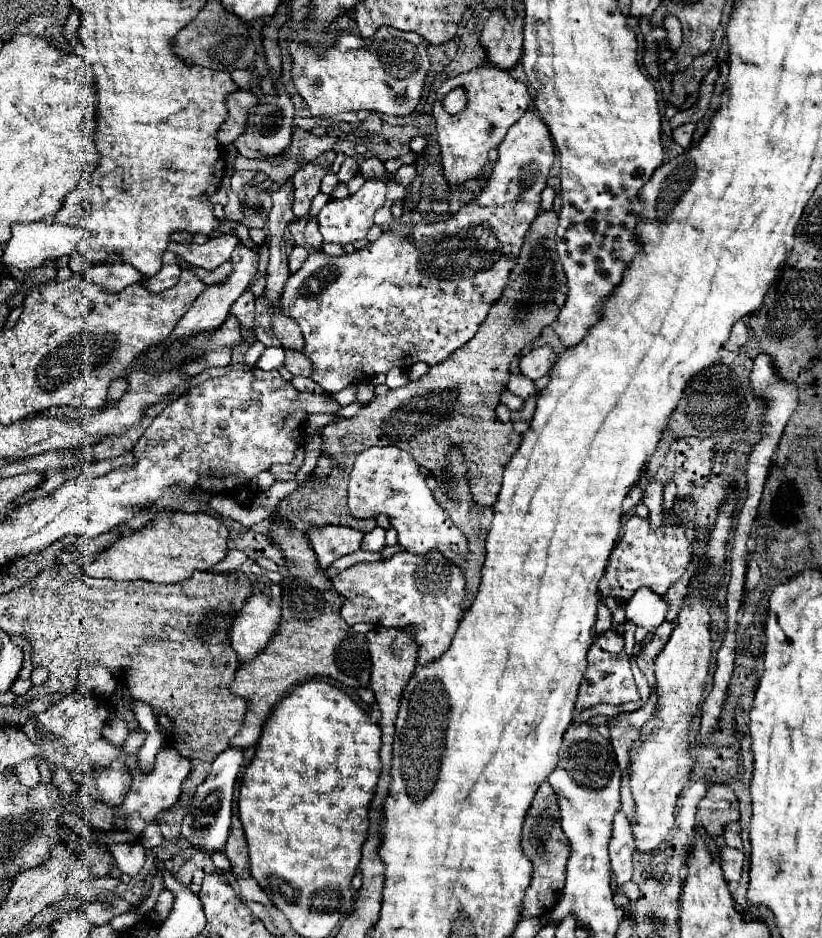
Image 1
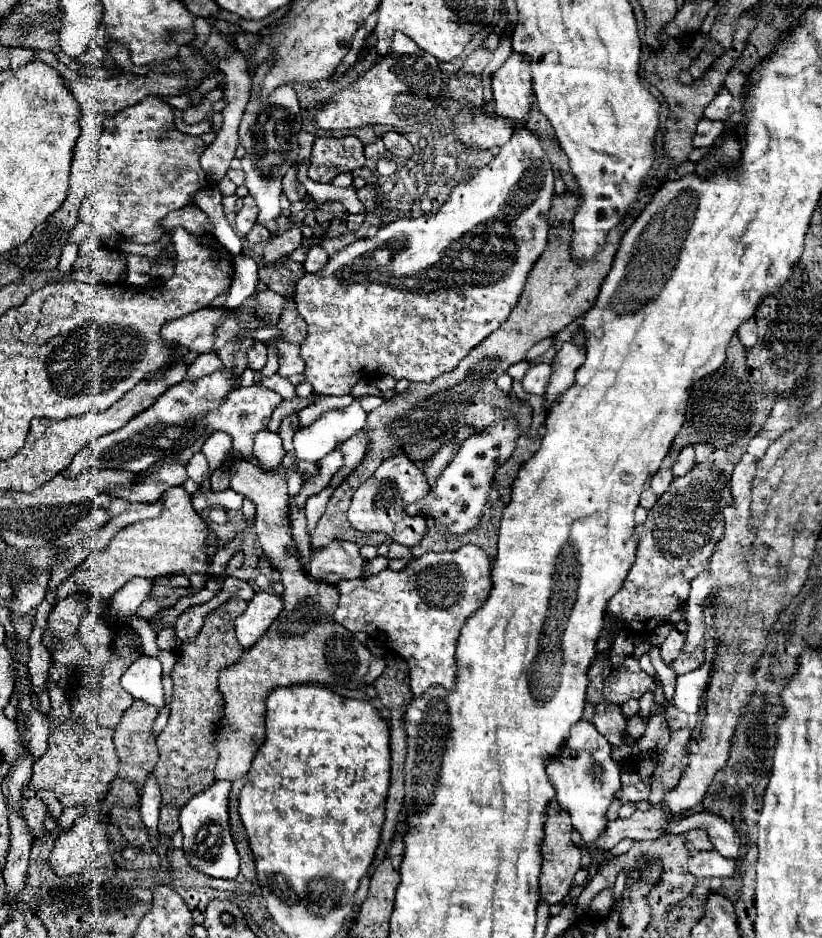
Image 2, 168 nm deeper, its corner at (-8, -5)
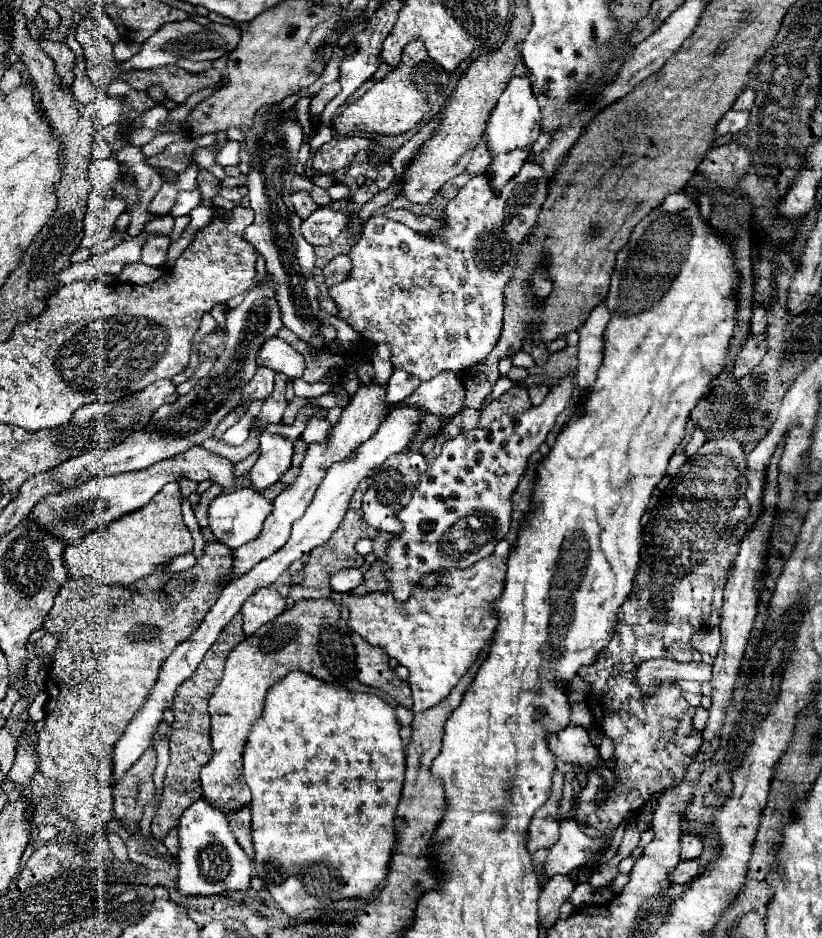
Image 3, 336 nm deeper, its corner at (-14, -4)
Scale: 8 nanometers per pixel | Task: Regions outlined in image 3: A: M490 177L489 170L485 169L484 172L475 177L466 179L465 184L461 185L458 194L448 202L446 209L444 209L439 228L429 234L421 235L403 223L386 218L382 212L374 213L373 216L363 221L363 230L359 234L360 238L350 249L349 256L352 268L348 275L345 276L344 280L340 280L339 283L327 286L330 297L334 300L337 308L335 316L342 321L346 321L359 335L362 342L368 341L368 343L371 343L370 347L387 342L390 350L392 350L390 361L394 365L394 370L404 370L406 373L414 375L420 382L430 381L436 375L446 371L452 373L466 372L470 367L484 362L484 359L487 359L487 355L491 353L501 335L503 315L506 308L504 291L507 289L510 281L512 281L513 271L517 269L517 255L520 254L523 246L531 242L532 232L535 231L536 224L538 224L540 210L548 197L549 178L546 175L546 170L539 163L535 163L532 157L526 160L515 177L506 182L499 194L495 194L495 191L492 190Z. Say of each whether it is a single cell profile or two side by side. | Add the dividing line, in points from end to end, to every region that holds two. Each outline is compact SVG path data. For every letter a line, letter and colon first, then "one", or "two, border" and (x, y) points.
A: one

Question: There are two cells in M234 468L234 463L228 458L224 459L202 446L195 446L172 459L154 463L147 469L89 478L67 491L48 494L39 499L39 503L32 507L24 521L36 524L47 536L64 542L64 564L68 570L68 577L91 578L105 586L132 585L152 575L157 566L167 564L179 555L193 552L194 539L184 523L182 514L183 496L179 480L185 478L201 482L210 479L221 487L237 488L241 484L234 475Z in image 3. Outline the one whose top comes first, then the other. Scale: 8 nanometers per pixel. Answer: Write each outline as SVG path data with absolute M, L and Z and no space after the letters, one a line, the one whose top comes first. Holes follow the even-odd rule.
M195 446L172 459L154 463L147 469L89 478L67 491L48 494L39 499L39 503L32 507L24 521L36 524L47 536L55 537L60 542L64 542L65 546L76 545L81 543L81 539L84 539L88 533L106 527L124 515L129 515L133 511L145 507L166 484L179 482L181 478L195 482L210 479L221 487L240 487L238 477L234 475L234 468L234 463L230 462L228 458L224 459L220 455L207 451L202 446Z
M176 481L166 484L145 507L137 509L129 515L124 515L106 527L88 533L79 544L65 546L64 564L68 570L68 577L91 578L105 586L132 585L132 583L152 575L157 566L167 564L179 555L192 553L194 539L184 523L183 496L179 484Z

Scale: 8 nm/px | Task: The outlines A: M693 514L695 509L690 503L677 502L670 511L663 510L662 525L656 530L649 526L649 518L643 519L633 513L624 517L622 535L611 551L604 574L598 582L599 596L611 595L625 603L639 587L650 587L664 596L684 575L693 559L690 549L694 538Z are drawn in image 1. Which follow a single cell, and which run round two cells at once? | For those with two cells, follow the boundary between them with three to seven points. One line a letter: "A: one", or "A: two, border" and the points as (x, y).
A: one

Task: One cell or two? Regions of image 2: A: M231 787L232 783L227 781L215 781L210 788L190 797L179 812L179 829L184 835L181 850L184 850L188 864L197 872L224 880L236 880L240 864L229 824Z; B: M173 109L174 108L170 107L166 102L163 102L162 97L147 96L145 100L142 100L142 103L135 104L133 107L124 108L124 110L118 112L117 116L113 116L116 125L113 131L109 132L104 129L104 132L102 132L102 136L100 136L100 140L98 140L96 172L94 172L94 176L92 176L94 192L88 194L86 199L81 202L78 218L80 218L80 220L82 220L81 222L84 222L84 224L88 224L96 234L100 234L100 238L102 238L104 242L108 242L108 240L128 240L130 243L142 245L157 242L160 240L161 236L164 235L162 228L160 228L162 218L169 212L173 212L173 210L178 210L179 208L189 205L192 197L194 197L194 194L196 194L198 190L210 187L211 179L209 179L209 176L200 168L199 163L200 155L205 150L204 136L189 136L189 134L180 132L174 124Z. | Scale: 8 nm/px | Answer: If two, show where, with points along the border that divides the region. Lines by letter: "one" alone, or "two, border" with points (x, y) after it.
A: one
B: one

